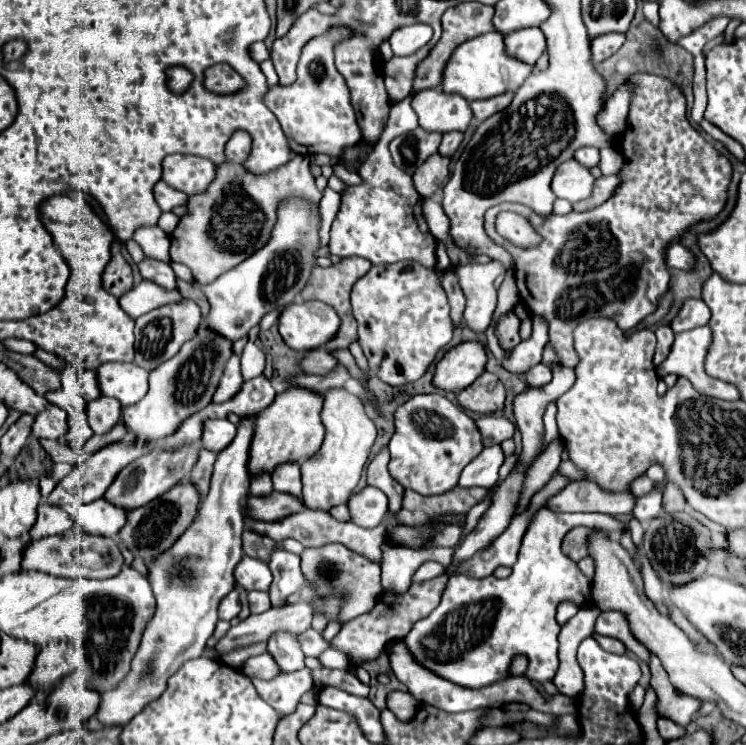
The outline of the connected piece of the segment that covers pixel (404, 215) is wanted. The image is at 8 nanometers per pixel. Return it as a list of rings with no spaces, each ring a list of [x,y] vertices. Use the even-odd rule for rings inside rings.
[[[410,97],[392,103],[390,117],[380,141],[372,147],[366,161],[360,165],[360,185],[346,187],[342,191],[340,211],[330,231],[330,251],[338,257],[364,257],[374,265],[396,263],[402,259],[418,259],[424,267],[438,269],[436,237],[430,233],[422,213],[424,199],[412,185],[412,177],[394,167],[388,143],[402,133],[418,127],[418,117],[410,107]]]

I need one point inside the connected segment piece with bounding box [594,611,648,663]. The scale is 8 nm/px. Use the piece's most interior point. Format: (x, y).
(612, 624)

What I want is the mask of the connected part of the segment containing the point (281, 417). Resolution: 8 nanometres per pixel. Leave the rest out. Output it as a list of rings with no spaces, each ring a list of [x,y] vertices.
[[[288,387],[274,397],[270,407],[262,409],[254,419],[254,443],[250,445],[250,475],[272,471],[286,461],[302,463],[314,455],[324,441],[324,425],[320,419],[324,395],[306,387]]]

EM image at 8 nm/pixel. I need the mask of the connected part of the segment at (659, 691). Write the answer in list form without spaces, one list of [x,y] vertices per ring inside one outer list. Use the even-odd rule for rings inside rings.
[[[652,655],[650,657],[650,671],[652,671],[652,679],[650,679],[650,687],[656,691],[656,713],[658,717],[666,717],[672,719],[674,723],[686,727],[692,719],[692,715],[700,709],[700,701],[688,695],[678,693],[672,683],[668,681],[668,675],[664,673],[664,667],[660,665],[660,661]]]

